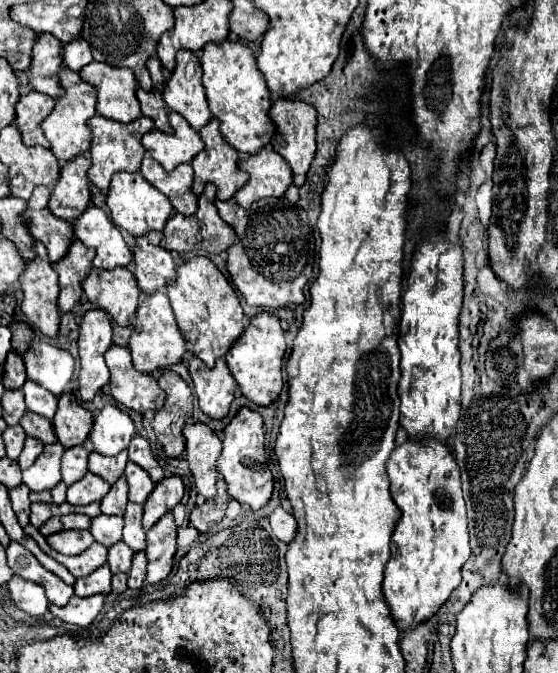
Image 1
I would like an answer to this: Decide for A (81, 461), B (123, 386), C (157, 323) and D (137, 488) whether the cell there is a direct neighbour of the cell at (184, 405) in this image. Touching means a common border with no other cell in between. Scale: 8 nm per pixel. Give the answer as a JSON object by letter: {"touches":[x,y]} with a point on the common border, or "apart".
{"A":"apart","B":{"touches":[163,390]},"C":{"touches":[162,367]},"D":"apart"}

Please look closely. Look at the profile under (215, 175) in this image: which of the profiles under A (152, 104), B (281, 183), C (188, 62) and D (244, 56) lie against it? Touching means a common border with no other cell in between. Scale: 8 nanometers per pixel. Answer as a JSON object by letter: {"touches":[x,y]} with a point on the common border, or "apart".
{"A":"apart","B":{"touches":[246,175]},"C":{"touches":[205,123]},"D":{"touches":[225,138]}}

